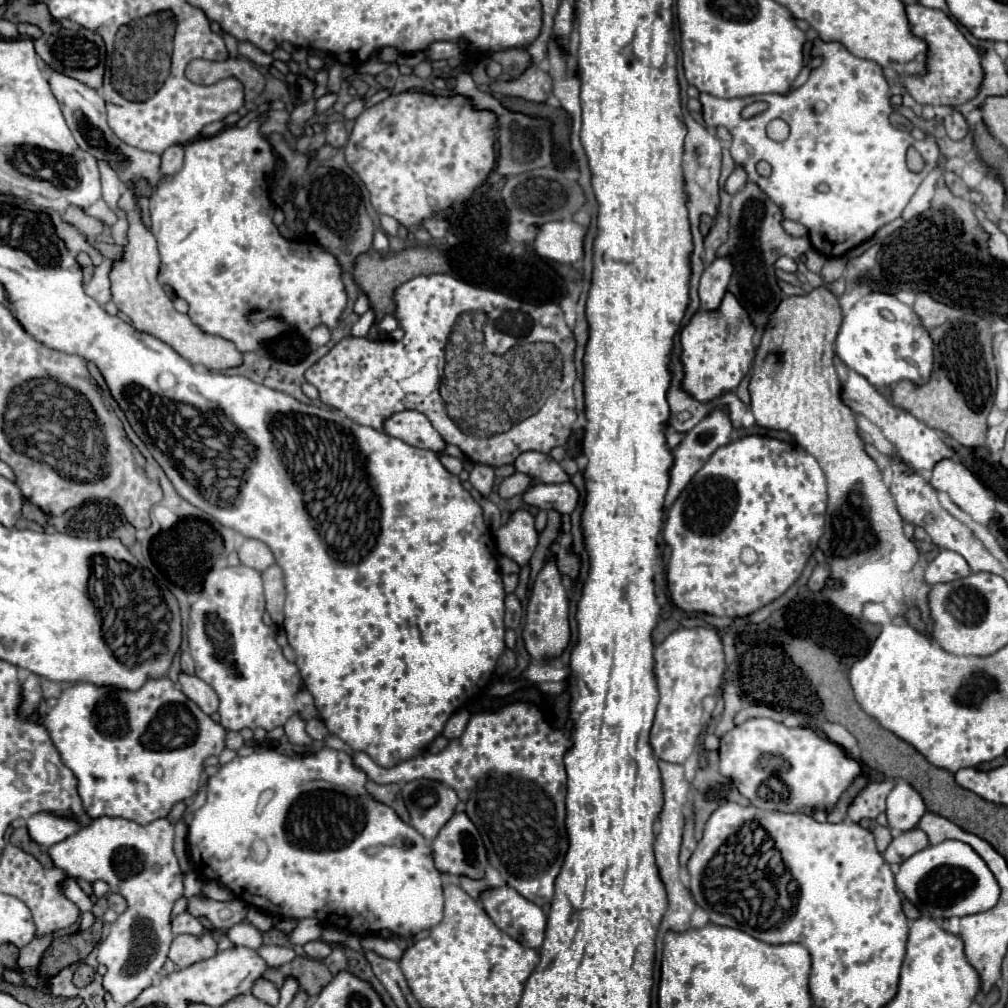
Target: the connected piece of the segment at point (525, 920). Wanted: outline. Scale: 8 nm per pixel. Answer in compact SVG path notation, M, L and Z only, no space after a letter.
M511 887L489 889L481 897L483 909L493 923L517 943L539 949L545 937L545 913L533 901L527 901Z

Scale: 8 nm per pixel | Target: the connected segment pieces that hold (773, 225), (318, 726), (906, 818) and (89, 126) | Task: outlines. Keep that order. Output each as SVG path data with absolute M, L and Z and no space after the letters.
M747 183L745 189L733 197L729 221L729 241L723 243L719 249L719 257L731 257L735 267L729 281L729 293L733 293L741 307L749 313L753 327L757 331L765 331L769 317L775 313L779 301L785 297L781 287L777 285L777 275L773 269L775 261L783 255L801 257L811 247L811 243L809 239L797 239L783 231L781 209L777 209L777 205L753 183Z
M313 717L313 719L307 721L307 733L309 733L315 741L327 737L327 729L325 729L325 725L323 725L323 721L321 721L319 717Z
M897 781L893 791L887 797L887 819L889 827L895 827L899 831L909 831L913 829L919 819L925 815L927 807L921 799L921 795L907 783L907 781Z
M53 73L49 77L49 85L63 109L65 121L77 141L77 145L91 153L97 161L107 161L109 167L117 173L121 183L135 183L139 179L145 179L151 187L157 187L161 181L161 157L155 153L147 153L141 149L135 149L131 145L125 145L107 125L105 117L105 101L103 97L95 91L89 89L87 85L81 85L81 81L73 81L71 77L61 77L61 73Z

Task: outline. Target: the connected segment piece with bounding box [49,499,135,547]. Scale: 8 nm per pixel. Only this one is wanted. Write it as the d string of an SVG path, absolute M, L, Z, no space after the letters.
M109 499L87 501L77 509L69 509L61 517L51 517L49 523L57 531L75 537L87 537L87 539L117 537L127 547L135 543L135 527L125 519L123 511Z

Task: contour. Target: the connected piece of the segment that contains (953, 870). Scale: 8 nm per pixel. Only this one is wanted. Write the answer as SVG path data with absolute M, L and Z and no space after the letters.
M957 839L929 845L921 853L909 857L901 863L895 883L897 891L905 895L923 917L933 917L937 921L989 911L997 905L1001 895L1001 887L987 863L973 851L971 845Z

